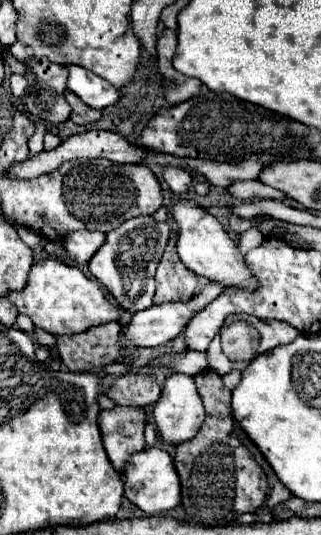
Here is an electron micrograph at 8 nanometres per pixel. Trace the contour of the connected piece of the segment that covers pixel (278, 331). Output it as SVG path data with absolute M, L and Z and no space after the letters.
M233 315L233 319L241 319L241 321L247 321L251 325L255 325L255 329L259 331L261 335L261 345L259 345L259 353L263 351L269 351L273 347L279 347L279 345L285 345L285 343L291 343L299 337L299 331L287 323L281 323L281 321L263 321L259 317L253 317L253 315Z

